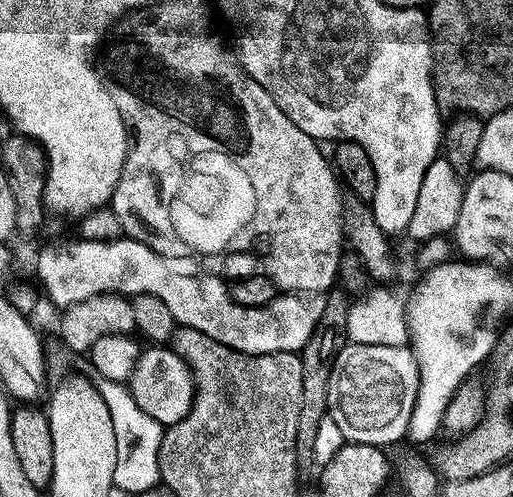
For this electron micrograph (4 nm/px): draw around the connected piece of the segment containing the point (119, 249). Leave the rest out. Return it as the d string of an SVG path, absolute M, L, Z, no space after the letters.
M123 236L117 241L77 240L67 245L46 245L38 253L38 277L54 305L69 307L101 293L118 293L129 299L152 295L168 306L168 311L172 311L179 326L195 328L216 343L226 344L229 349L241 353L298 353L304 343L308 343L316 323L320 323L320 315L324 315L326 299L322 295L279 295L264 307L240 307L240 303L232 299L225 280L222 282L218 277L205 277L202 273L185 273L178 269L179 262L175 258L160 255L133 237Z

